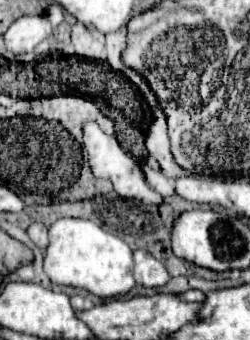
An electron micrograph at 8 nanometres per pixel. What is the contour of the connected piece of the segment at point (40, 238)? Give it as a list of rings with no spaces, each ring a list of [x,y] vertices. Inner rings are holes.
[[[42,222],[30,224],[28,226],[28,236],[40,250],[46,250],[46,246],[48,246],[48,228]]]

